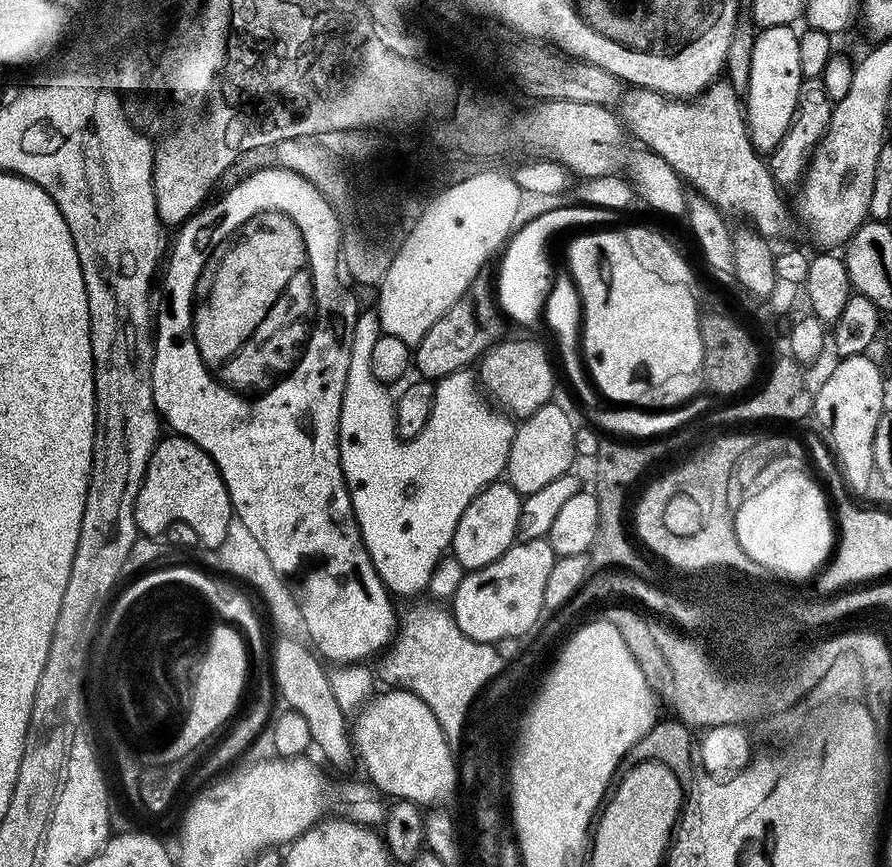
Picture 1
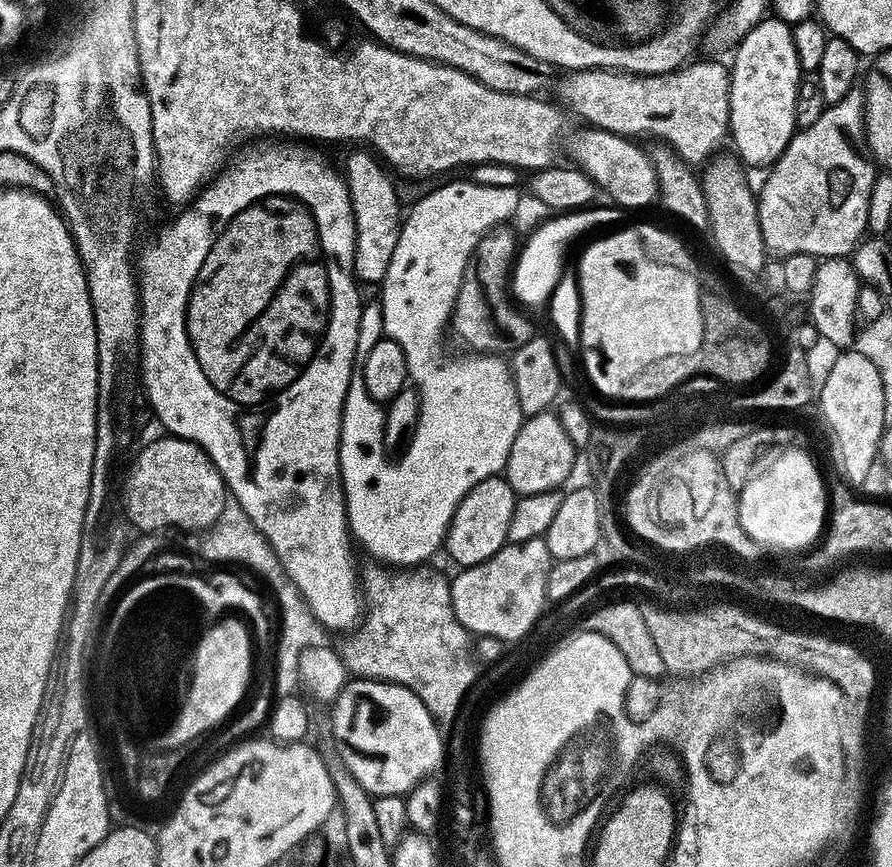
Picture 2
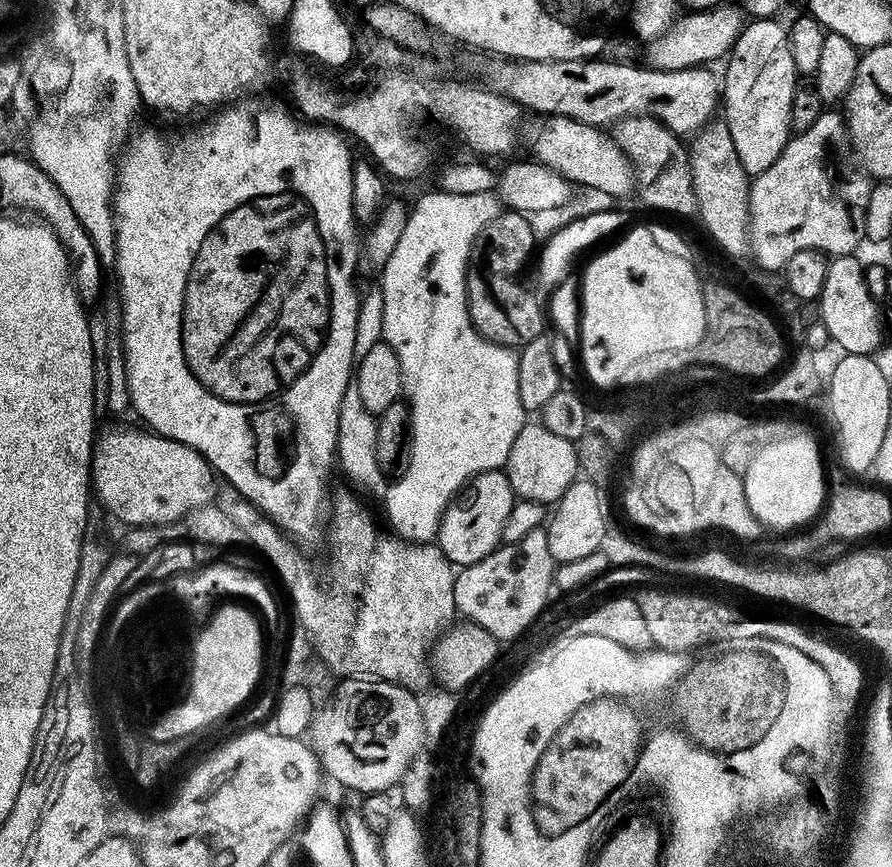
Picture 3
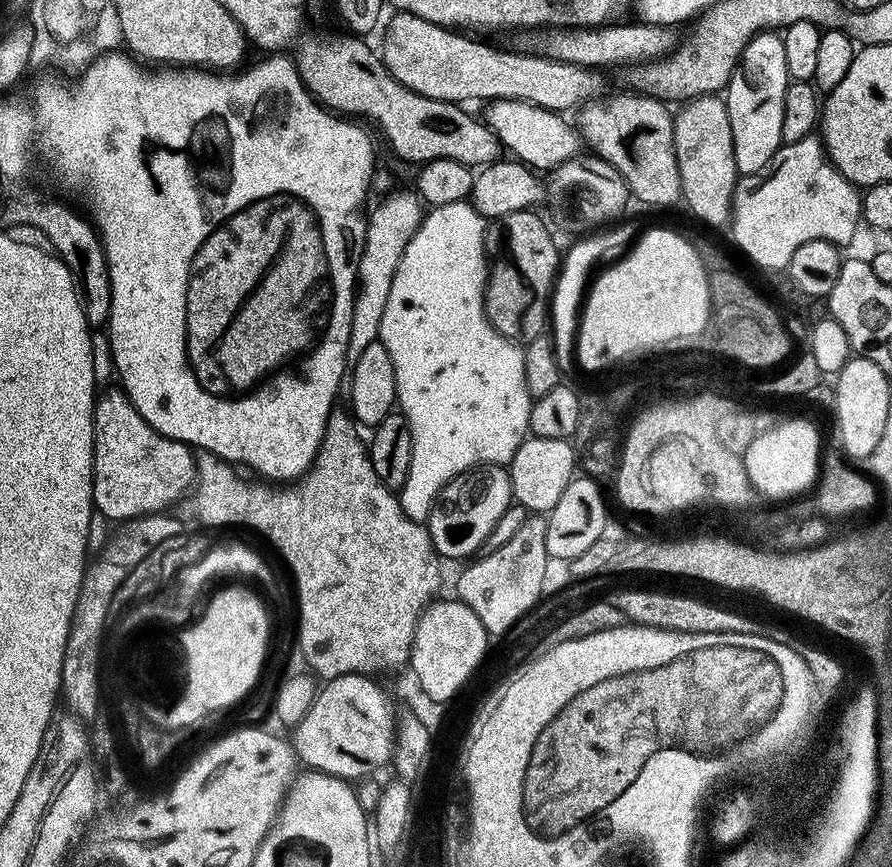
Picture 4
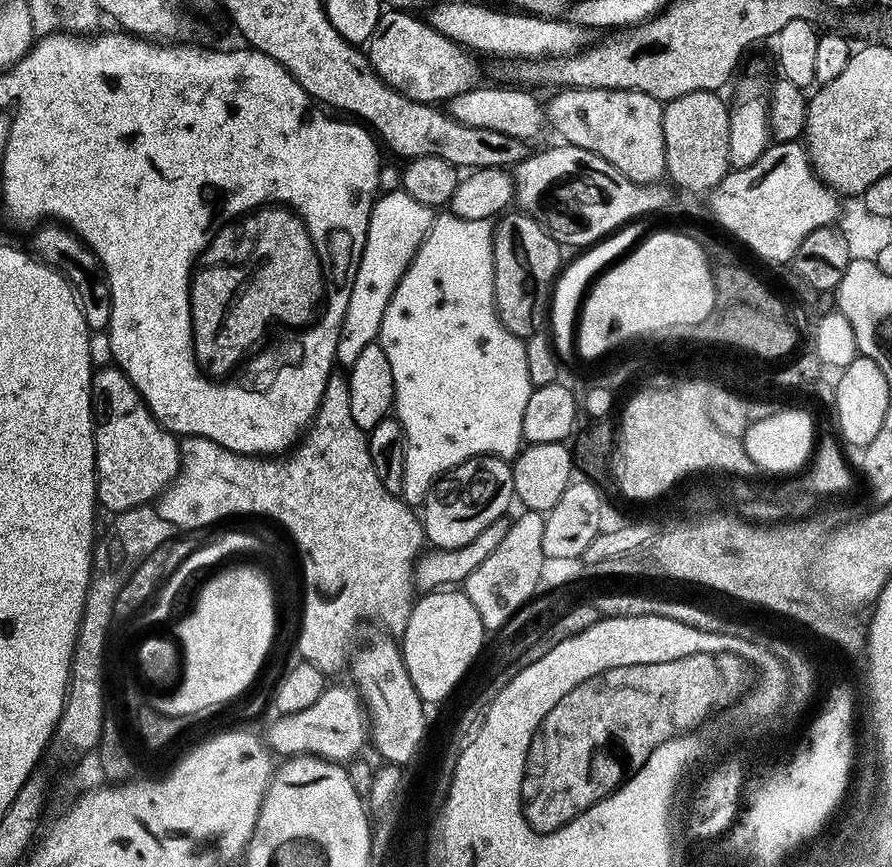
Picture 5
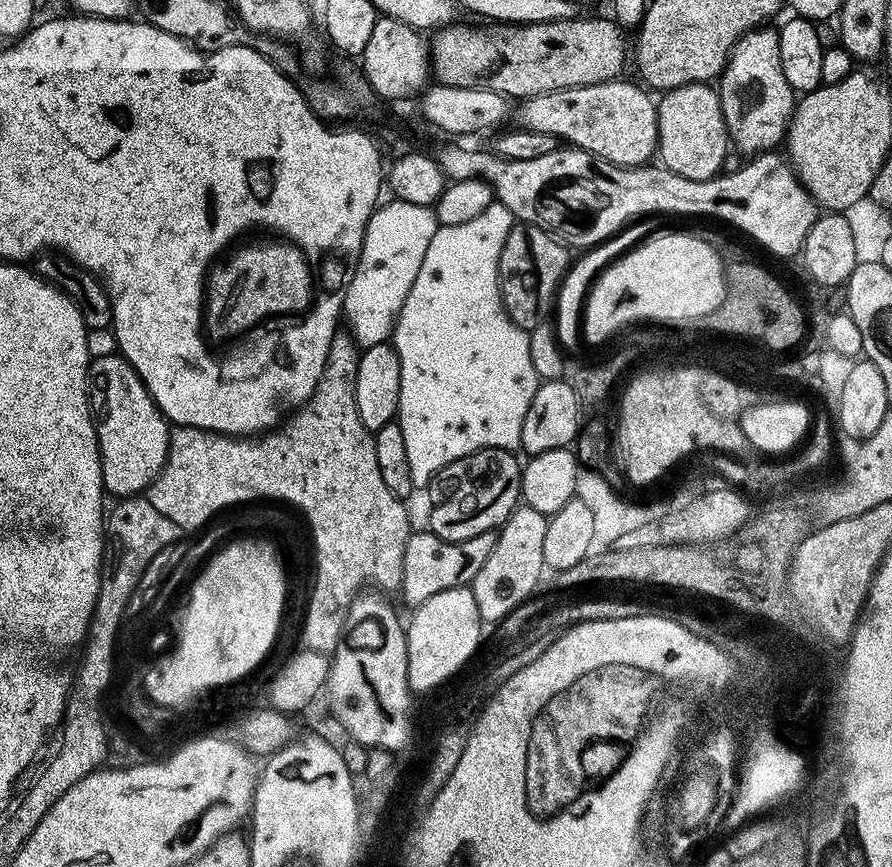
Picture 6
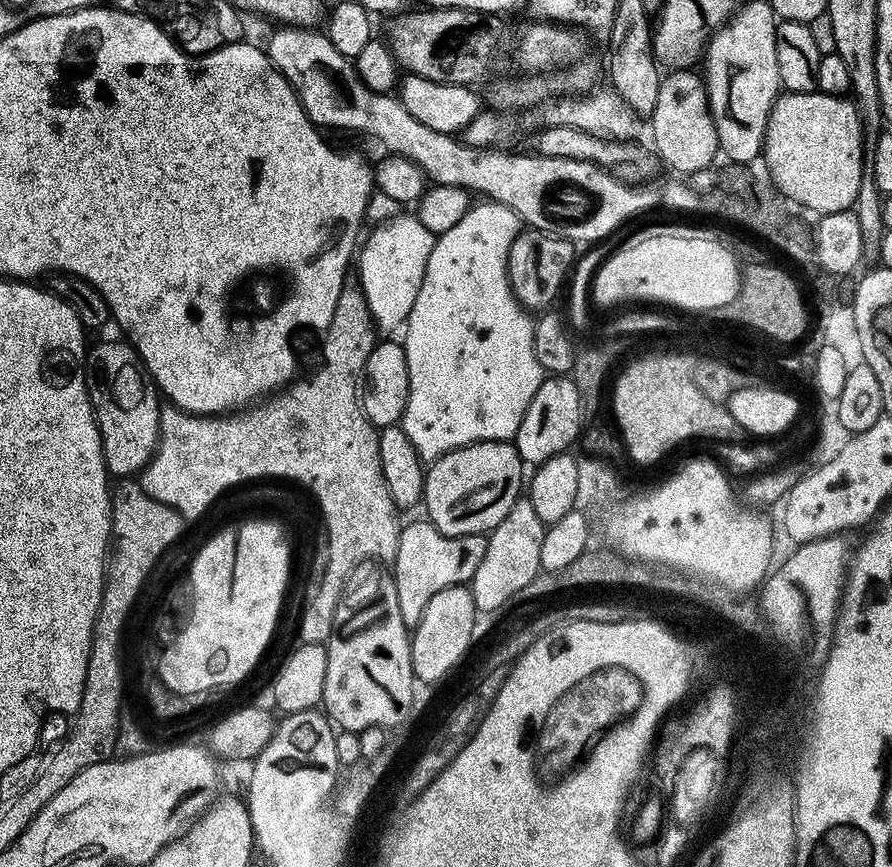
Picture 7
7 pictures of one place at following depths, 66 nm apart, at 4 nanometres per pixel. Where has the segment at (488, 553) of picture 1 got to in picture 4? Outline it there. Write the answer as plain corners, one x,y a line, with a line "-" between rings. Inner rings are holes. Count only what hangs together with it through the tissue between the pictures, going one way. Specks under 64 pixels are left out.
481,464
455,476
436,495
436,501
426,521
437,556
445,561
460,560
463,556
475,557
483,549
486,534
494,530
494,522
498,522
498,518
506,514
511,503
513,503
512,483
508,477
507,467

